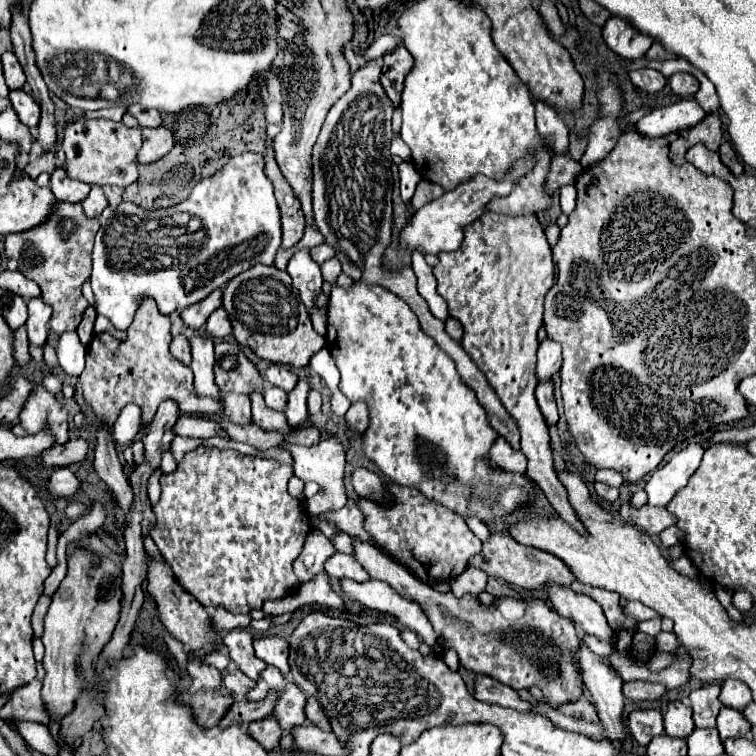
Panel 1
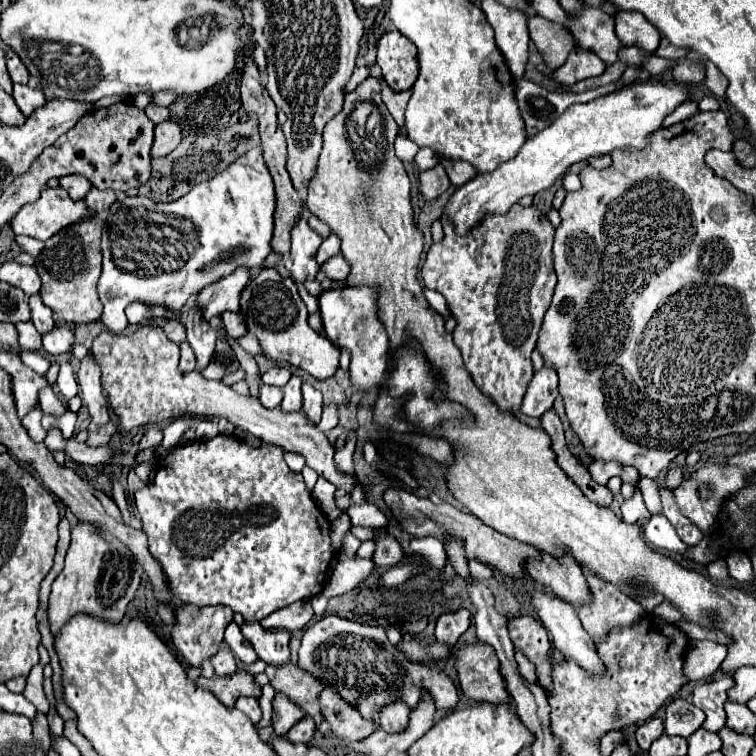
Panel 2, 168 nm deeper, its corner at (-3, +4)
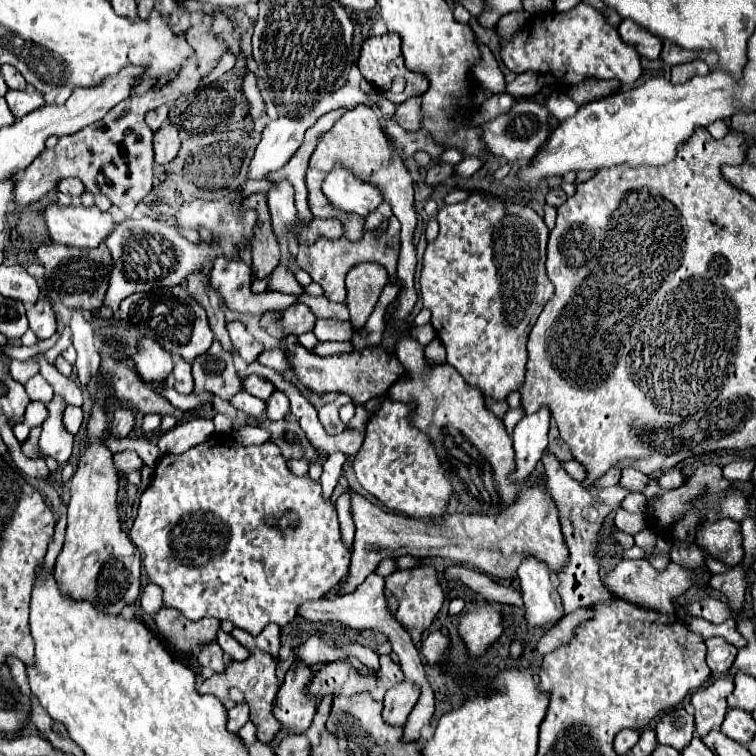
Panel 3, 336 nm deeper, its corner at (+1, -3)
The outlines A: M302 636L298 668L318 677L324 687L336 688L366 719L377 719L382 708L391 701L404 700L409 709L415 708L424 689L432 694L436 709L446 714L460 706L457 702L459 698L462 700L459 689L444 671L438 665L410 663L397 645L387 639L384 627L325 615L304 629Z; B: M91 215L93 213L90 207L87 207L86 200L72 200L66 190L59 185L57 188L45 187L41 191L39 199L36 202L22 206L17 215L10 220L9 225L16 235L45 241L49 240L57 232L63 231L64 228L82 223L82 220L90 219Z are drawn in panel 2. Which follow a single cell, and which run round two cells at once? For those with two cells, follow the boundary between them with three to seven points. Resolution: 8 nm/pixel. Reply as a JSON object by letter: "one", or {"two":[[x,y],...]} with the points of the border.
{"A":"one","B":"one"}

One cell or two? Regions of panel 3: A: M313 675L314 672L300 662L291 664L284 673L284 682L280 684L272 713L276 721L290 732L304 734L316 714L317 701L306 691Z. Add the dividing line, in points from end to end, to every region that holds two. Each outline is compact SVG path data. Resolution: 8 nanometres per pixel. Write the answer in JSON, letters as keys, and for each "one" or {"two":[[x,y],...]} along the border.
{"A":"one"}

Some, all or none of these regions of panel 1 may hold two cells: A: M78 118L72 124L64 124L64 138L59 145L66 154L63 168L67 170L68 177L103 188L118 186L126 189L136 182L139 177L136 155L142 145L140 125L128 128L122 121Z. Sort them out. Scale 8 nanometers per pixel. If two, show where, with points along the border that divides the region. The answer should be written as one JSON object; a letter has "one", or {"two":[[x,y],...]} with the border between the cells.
{"A":"one"}

